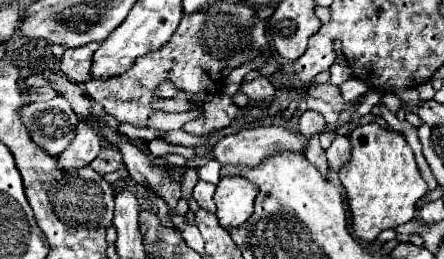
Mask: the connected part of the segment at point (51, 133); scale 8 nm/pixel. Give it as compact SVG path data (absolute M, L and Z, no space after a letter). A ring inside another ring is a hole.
M62 96L50 102L26 104L22 108L22 120L32 140L52 156L58 156L68 146L78 126L78 116Z

